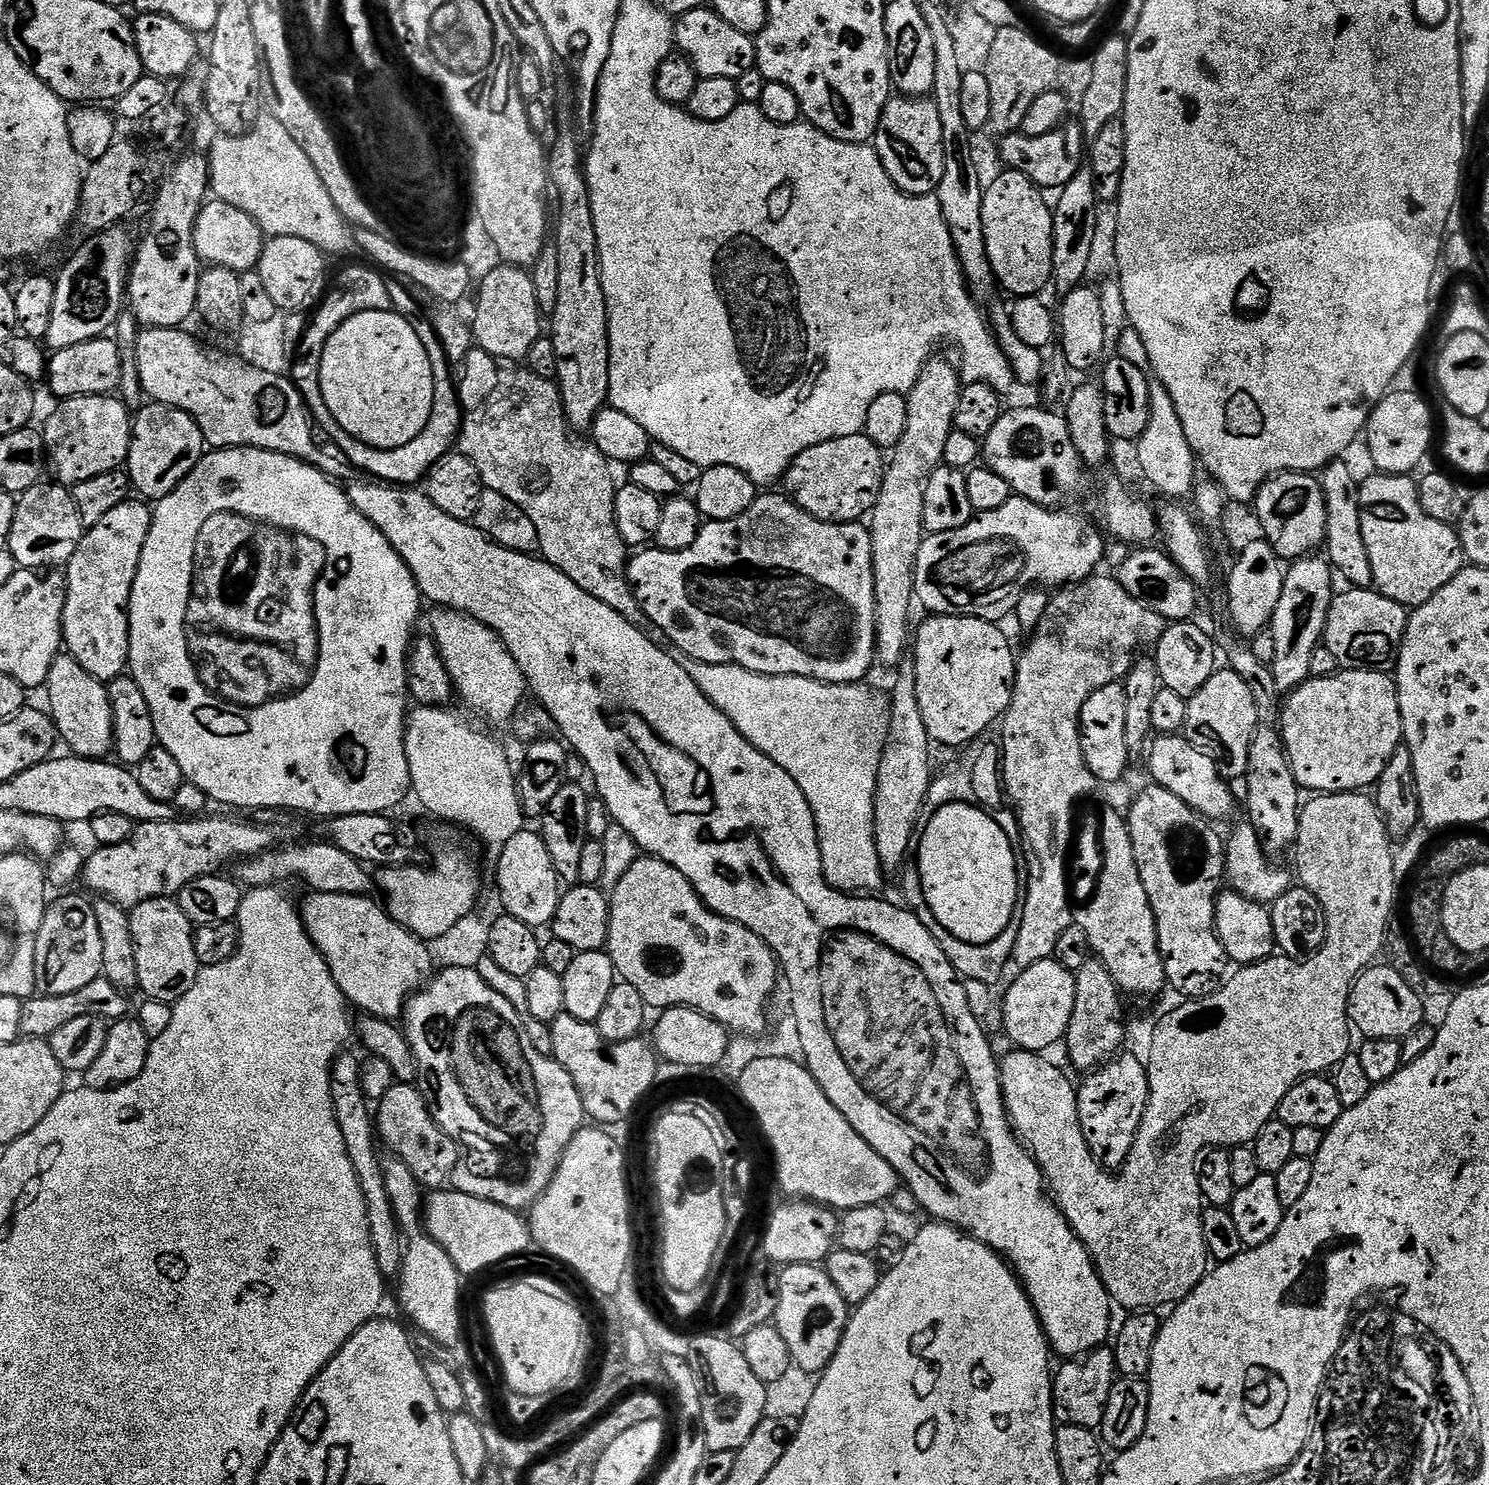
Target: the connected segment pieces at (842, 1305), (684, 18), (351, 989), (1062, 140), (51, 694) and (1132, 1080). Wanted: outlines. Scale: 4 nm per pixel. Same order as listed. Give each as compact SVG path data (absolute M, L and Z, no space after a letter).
M789 1264L780 1276L780 1289L776 1292L774 1323L786 1338L790 1358L797 1369L804 1372L823 1373L834 1358L838 1346L848 1329L850 1306L838 1294L838 1286L830 1282L820 1264Z
M711 7L690 10L675 21L675 47L696 67L701 78L730 78L737 81L747 71L756 68L755 39L742 30L734 30L723 18L712 11Z
M309 891L304 905L298 911L304 929L310 934L314 946L326 958L338 990L347 998L353 1009L361 1008L372 1016L359 1021L358 1036L371 1055L390 1062L397 1084L416 1084L418 1069L410 1050L410 1042L403 1031L388 1020L399 1021L404 1015L408 1000L419 992L434 975L432 952L427 943L419 940L413 932L403 928L386 911L383 903L375 904L371 895L322 894Z
M1078 122L1061 123L1050 134L1041 136L1025 136L1023 132L1012 132L999 141L1000 160L1005 169L1021 172L1034 182L1041 190L1059 190L1078 174L1078 170L1086 160L1086 141L1084 131Z
M61 654L56 657L54 666L50 666L47 692L46 708L56 724L56 731L63 747L65 744L68 747L65 749L71 755L87 760L105 759L114 748L114 722L105 681L86 674L86 670L82 670L82 666L78 666L78 662L72 656Z
M1117 1055L1085 1075L1084 1085L1079 1085L1076 1094L1076 1116L1080 1120L1086 1146L1090 1146L1090 1154L1094 1154L1096 1161L1109 1170L1119 1170L1128 1161L1148 1101L1148 1069L1145 1061L1141 1057L1139 1060L1136 1056L1124 1055Z

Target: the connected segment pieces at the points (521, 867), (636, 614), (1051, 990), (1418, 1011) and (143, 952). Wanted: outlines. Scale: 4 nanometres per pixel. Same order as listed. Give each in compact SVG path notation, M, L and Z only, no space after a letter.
M525 830L514 834L514 838L503 844L499 852L500 857L496 860L496 888L500 891L500 904L504 907L501 909L533 930L547 929L554 914L558 914L562 885L546 850L546 842L542 842L539 831Z
M534 373L508 380L508 384L504 383L504 388L492 396L488 412L484 412L484 416L476 416L472 424L464 424L460 429L458 448L466 458L470 458L470 462L474 462L485 488L498 490L498 494L510 498L510 502L514 502L514 506L518 506L530 517L530 522L534 522L540 543L539 555L543 559L562 570L570 582L582 586L586 594L598 598L598 602L606 602L610 610L618 610L626 622L642 632L653 631L650 618L646 618L638 606L628 581L630 549L622 534L618 534L618 522L614 518L618 480L612 477L613 465L596 449L595 444L574 434L574 429L564 417L564 403L556 380L540 378Z
M1054 958L1023 969L1019 975L1004 996L1002 1032L1019 1051L1047 1053L1047 1048L1054 1047L1059 1040L1061 1043L1068 1035L1070 1014L1074 1014L1075 975Z
M1390 966L1366 968L1359 978L1352 983L1348 999L1348 1018L1351 1027L1361 1037L1390 1038L1404 1040L1414 1029L1425 1023L1424 1004L1421 993L1410 990L1406 981Z
M172 898L147 900L130 912L130 934L134 938L134 958L138 962L138 988L144 991L147 999L175 1005L194 986L202 965L194 950L194 925L180 909L179 903Z

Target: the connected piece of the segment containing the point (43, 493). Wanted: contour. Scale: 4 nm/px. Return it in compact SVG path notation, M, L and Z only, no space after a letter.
M41 482L19 493L8 549L24 570L60 570L78 550L86 531L71 491L59 482Z

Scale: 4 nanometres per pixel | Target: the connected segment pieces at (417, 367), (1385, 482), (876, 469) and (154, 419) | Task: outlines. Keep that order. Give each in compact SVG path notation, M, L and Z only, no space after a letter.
M394 311L358 313L344 322L326 342L320 376L322 396L338 426L371 447L406 447L430 422L438 372L430 366L426 346L422 346L414 326Z
M1372 474L1368 481L1360 484L1362 538L1366 541L1366 554L1370 554L1370 570L1374 570L1373 585L1386 598L1409 610L1422 606L1422 602L1430 602L1430 598L1434 598L1434 594L1438 594L1438 590L1442 590L1442 586L1466 566L1459 531L1453 525L1430 518L1430 514L1422 510L1422 502L1418 502L1417 481L1412 479L1411 475Z
M861 434L834 438L830 442L810 446L810 450L802 450L802 454L798 454L798 458L794 458L792 465L784 473L782 484L783 487L788 487L786 492L790 499L802 510L806 510L806 514L831 524L855 524L863 521L875 508L876 499L882 490L885 467L885 453L870 437Z
M148 402L135 413L132 421L132 441L128 451L126 471L133 489L145 501L155 502L173 495L191 477L194 466L204 457L206 445L198 422L177 408Z

